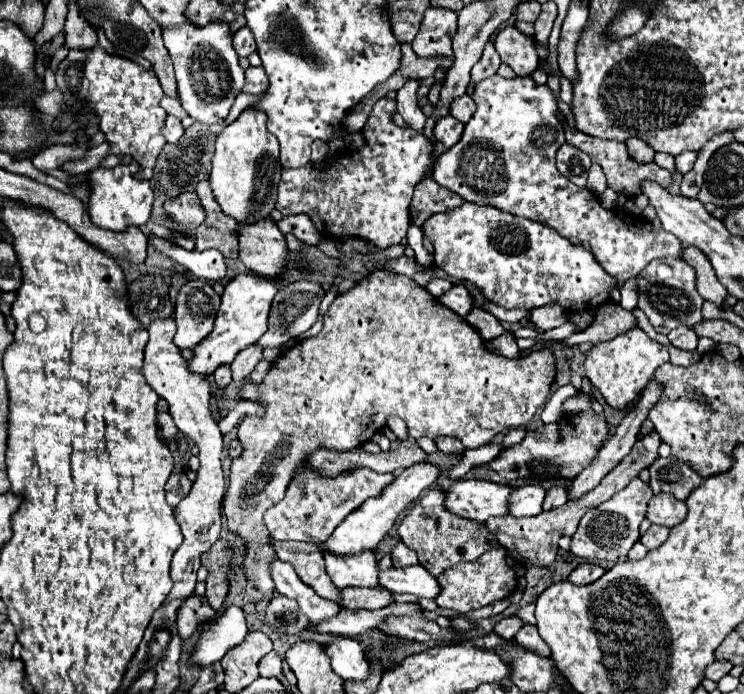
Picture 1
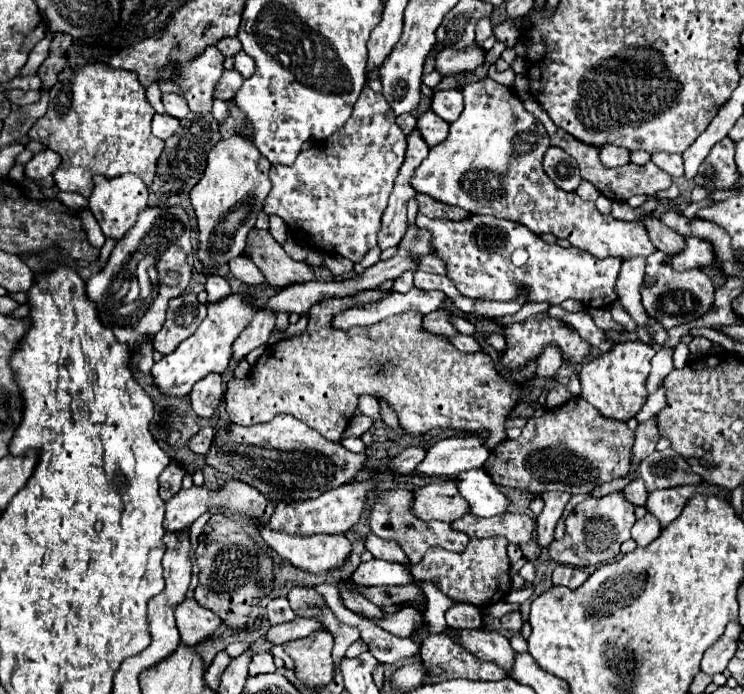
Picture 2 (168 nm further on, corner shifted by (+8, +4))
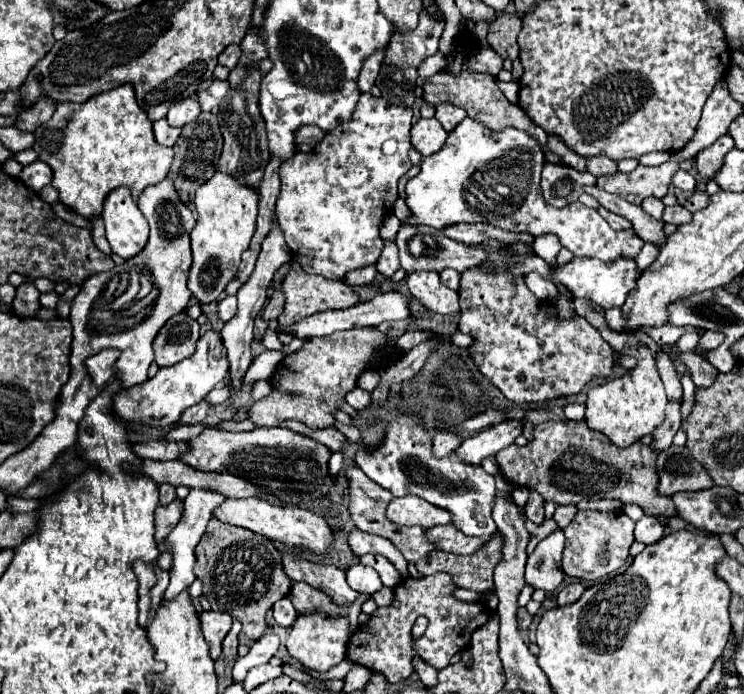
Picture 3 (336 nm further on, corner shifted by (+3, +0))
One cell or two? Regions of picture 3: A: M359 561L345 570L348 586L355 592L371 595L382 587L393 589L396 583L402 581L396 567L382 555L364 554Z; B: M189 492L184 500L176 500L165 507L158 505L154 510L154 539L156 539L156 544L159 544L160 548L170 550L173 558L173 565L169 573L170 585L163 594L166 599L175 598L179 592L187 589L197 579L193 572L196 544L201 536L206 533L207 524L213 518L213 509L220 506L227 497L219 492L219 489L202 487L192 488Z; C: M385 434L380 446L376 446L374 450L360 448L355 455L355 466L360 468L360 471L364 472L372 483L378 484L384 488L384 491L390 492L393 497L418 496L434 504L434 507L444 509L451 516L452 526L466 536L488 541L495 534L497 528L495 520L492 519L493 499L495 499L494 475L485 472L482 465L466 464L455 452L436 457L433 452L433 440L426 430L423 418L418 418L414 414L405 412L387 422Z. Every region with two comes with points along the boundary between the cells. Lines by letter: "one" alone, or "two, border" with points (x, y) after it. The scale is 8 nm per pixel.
A: two, border (360, 563), (369, 565), (375, 571), (383, 586)
B: two, border (183, 500), (183, 510), (177, 523), (163, 541), (164, 547)
C: one

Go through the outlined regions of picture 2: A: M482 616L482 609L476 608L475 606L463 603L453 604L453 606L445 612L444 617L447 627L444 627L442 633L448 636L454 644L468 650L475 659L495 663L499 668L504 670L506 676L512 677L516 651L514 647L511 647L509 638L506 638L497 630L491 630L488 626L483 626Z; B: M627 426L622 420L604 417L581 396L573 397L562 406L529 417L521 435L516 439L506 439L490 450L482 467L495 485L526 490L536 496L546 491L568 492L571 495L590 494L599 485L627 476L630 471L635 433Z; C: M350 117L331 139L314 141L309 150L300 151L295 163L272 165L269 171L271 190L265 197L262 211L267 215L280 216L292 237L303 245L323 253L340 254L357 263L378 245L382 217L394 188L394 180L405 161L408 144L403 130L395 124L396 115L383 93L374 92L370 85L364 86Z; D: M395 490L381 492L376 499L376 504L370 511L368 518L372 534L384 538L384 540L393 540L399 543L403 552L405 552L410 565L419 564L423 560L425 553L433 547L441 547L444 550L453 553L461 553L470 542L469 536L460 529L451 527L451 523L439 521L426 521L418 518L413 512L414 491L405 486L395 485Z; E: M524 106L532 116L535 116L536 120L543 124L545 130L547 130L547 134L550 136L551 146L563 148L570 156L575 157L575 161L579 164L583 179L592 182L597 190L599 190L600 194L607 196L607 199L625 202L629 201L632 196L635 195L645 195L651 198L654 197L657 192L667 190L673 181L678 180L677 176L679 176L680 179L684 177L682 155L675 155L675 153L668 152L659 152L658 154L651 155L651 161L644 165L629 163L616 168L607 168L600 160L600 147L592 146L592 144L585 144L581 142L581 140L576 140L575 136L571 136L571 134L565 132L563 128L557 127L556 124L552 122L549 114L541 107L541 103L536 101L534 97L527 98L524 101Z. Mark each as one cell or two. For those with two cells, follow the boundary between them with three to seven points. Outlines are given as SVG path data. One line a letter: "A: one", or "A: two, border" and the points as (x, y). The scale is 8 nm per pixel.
A: two, border (482, 626), (475, 629), (447, 627)
B: one
C: one
D: one
E: two, border (651, 162), (665, 171), (673, 180)

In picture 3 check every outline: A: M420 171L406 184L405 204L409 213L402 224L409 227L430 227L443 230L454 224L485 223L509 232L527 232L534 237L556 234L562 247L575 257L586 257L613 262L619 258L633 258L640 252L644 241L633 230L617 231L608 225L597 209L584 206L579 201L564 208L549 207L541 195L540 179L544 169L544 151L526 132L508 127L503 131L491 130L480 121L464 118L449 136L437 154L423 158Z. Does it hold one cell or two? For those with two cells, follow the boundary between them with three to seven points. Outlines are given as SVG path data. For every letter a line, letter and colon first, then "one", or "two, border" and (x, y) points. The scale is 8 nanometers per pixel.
A: one

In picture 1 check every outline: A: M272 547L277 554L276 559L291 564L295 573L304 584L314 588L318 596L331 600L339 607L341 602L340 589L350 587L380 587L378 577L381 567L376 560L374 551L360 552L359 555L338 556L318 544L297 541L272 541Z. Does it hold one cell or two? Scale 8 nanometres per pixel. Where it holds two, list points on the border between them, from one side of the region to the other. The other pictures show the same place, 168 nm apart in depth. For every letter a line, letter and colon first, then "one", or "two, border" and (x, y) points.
A: two, border (321, 546), (319, 549), (324, 561), (325, 571), (330, 580), (339, 589)

